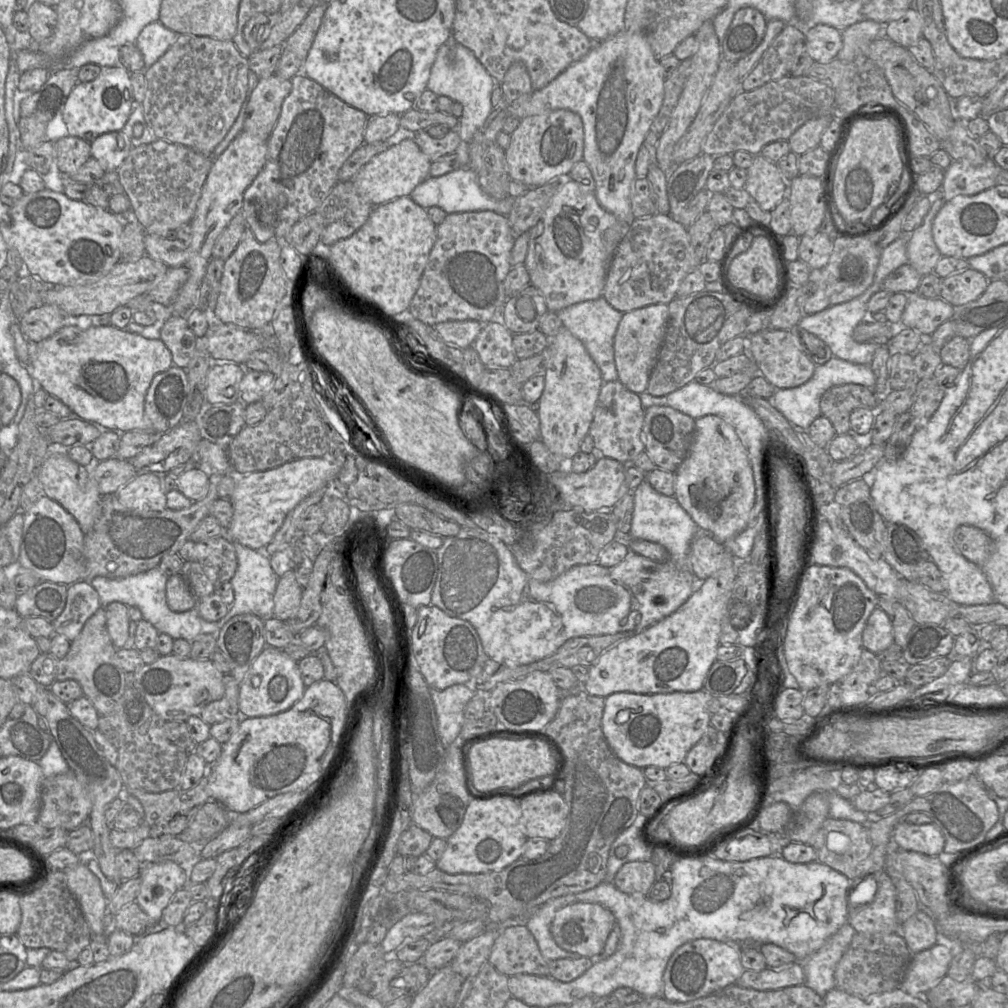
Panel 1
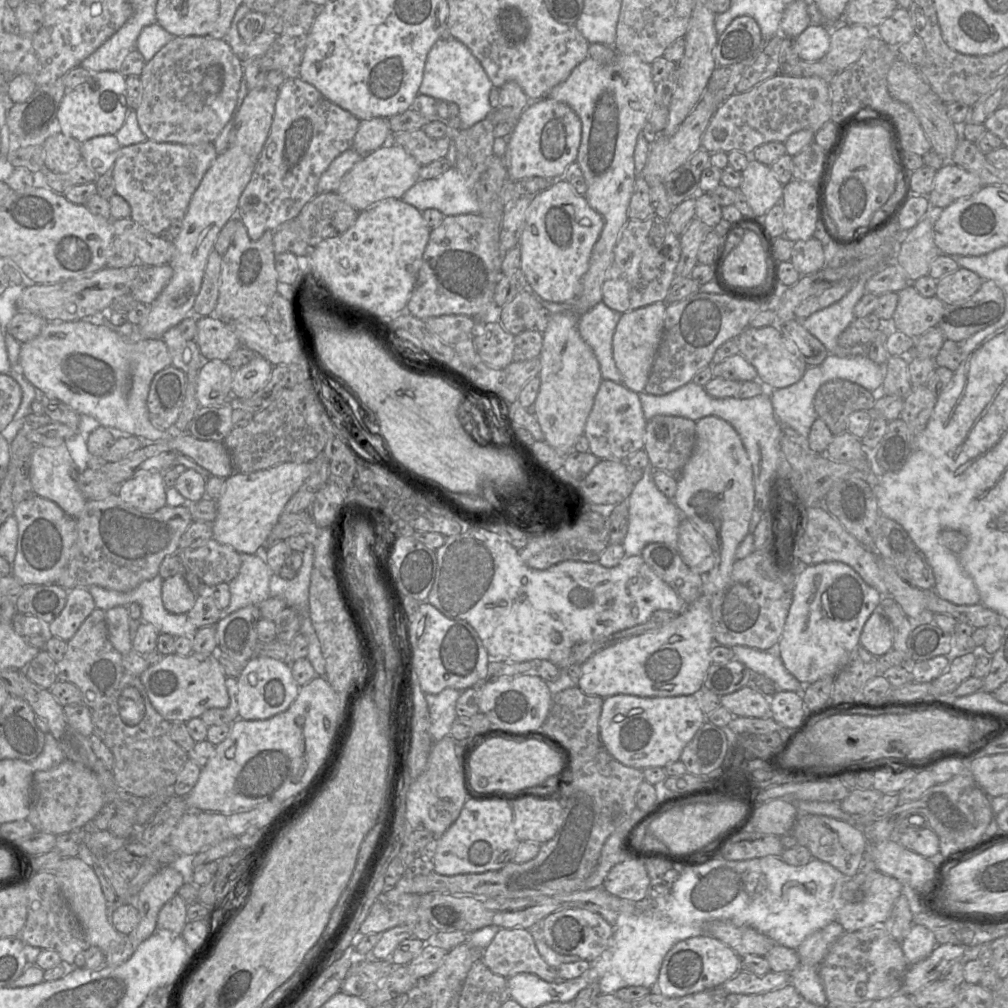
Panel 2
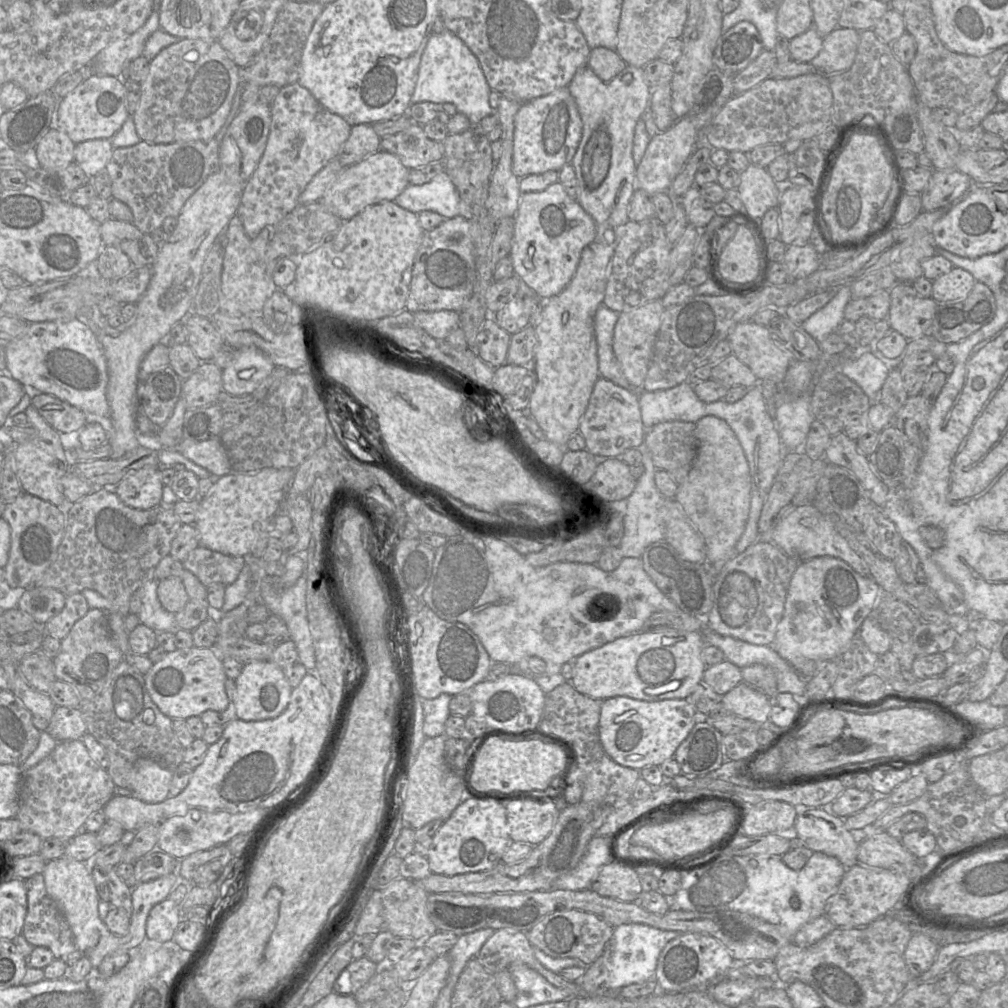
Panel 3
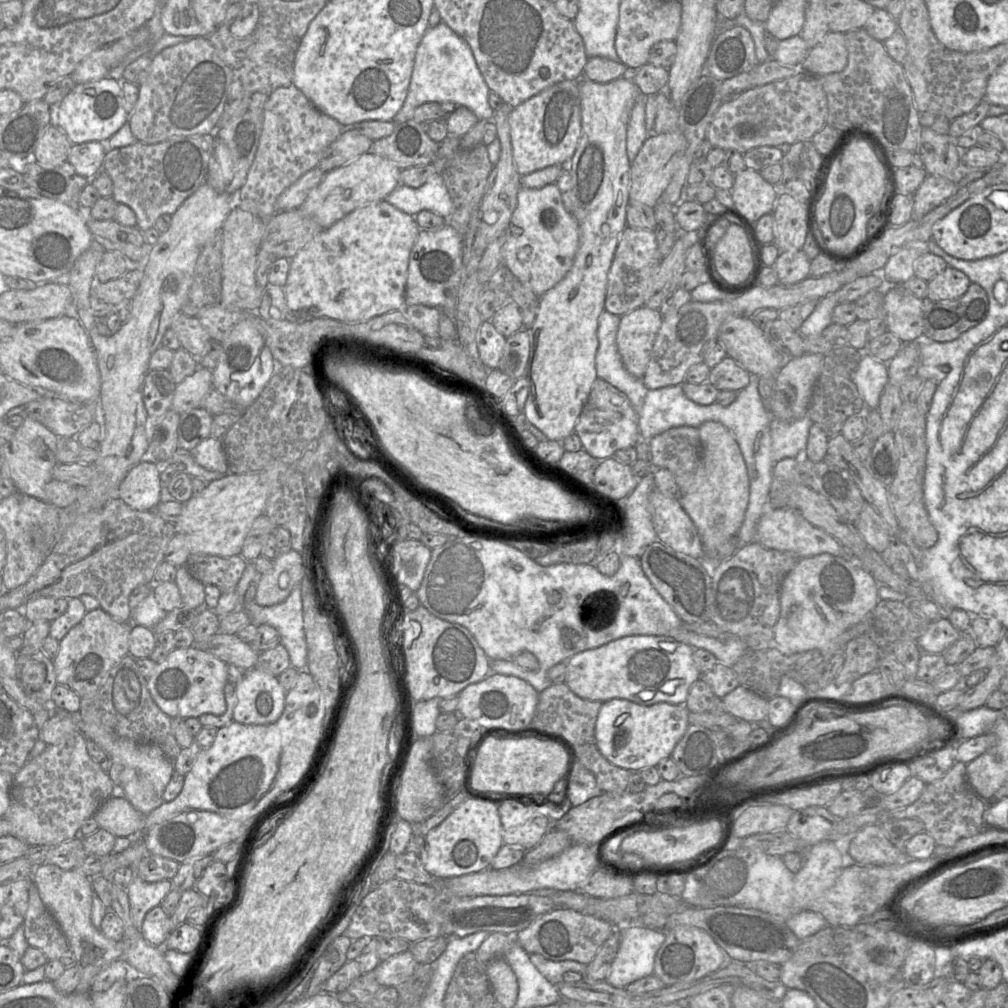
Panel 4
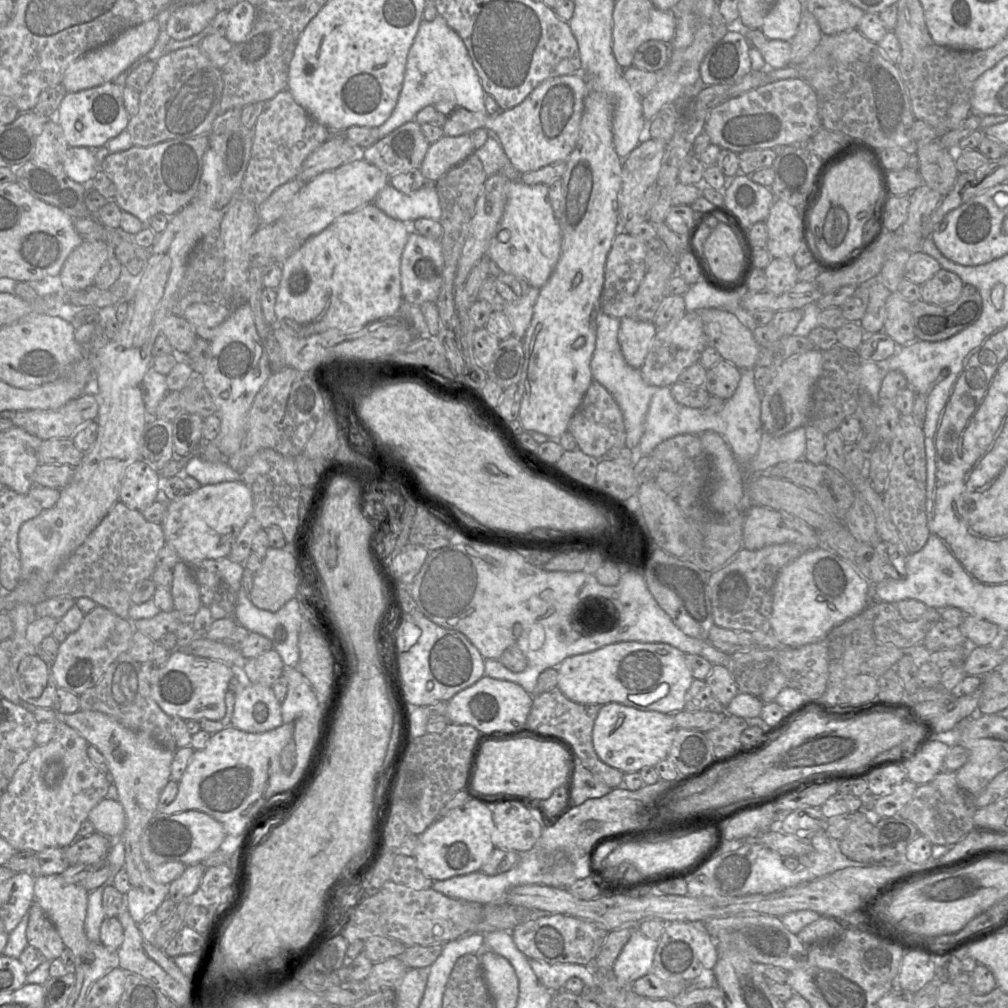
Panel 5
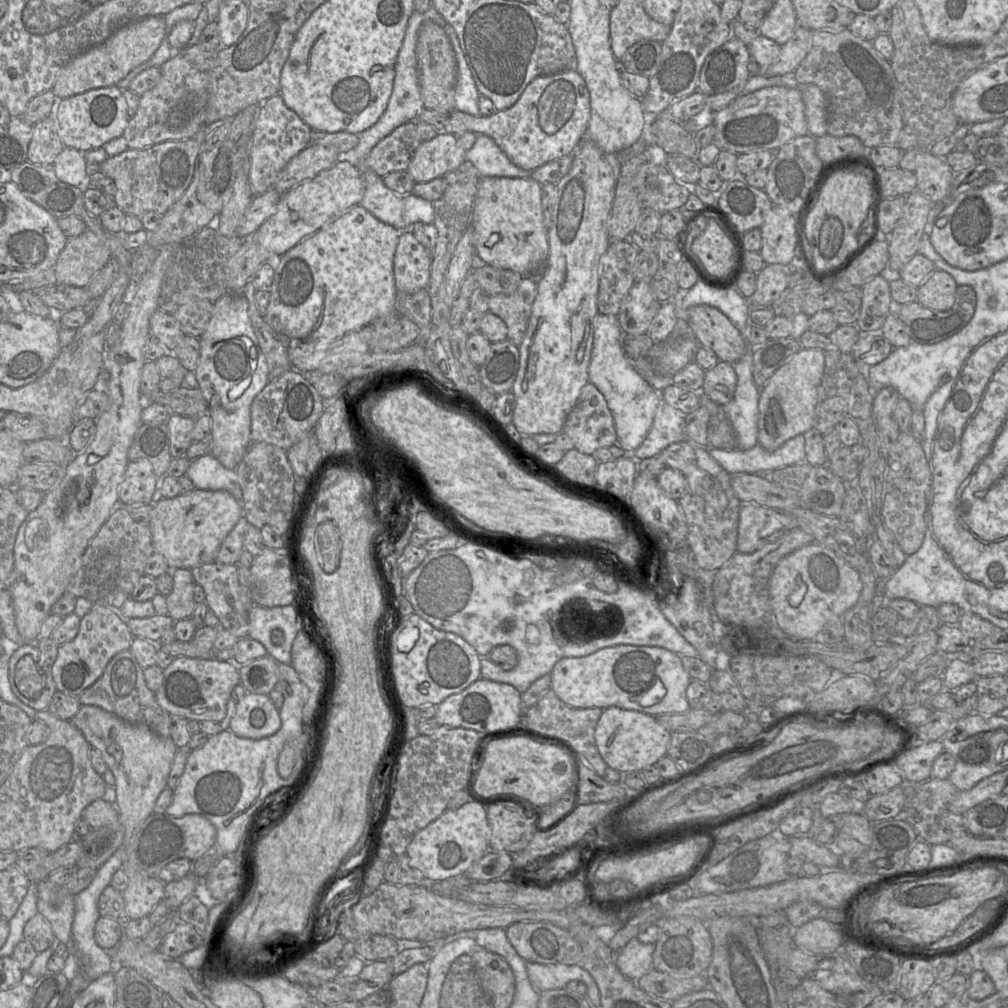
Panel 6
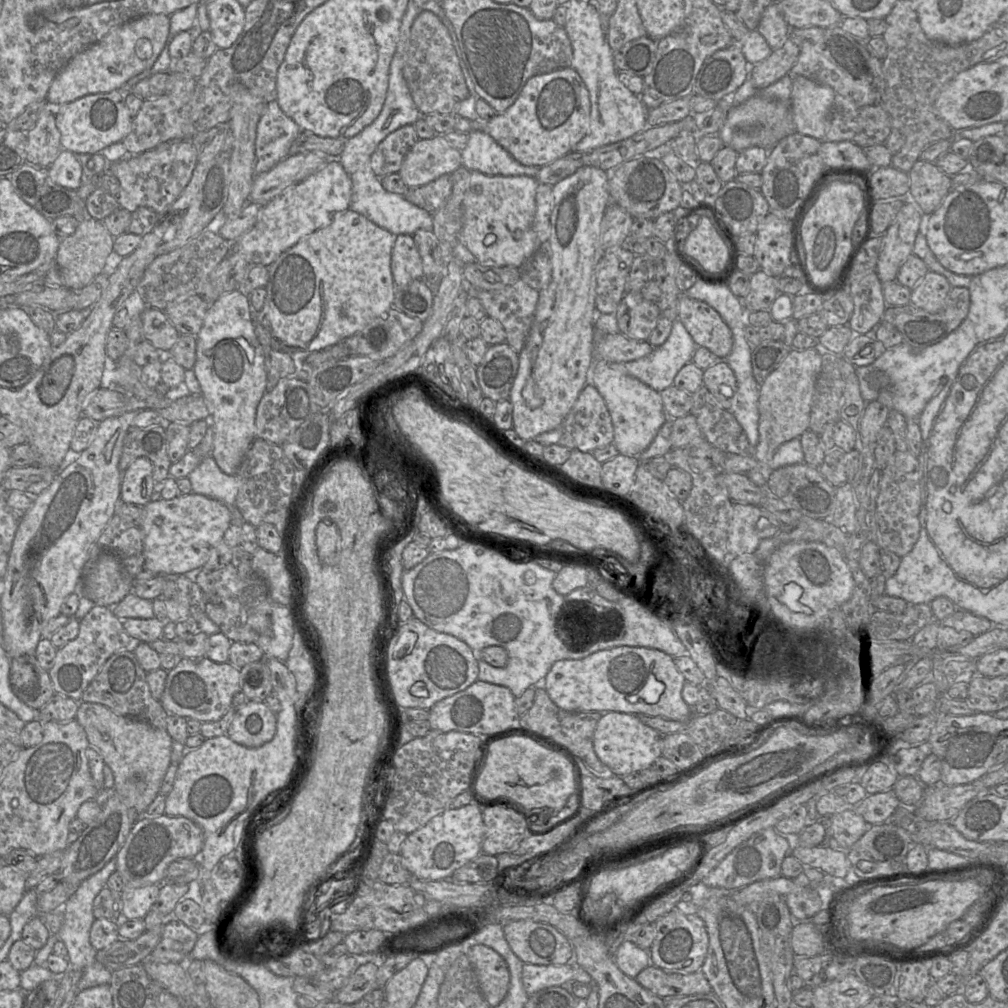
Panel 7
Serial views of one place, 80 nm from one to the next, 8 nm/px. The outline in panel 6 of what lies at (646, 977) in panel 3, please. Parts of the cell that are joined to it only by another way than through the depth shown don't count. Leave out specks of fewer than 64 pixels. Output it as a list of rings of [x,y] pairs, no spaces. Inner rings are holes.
[[[634,938],[616,953],[615,963],[626,978],[636,982],[653,969],[654,950],[655,944],[644,944]]]

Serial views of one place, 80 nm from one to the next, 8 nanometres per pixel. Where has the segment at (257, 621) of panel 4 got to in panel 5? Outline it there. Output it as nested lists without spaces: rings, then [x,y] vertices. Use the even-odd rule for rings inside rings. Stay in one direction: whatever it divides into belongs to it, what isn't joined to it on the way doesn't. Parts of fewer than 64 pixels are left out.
[[[241,586],[233,616],[237,624],[245,627],[249,632],[259,633],[269,638],[273,643],[273,649],[280,655],[285,666],[297,667],[299,661],[298,633],[302,622],[302,614],[297,595],[279,610],[267,611],[256,607],[250,600],[244,587]]]

